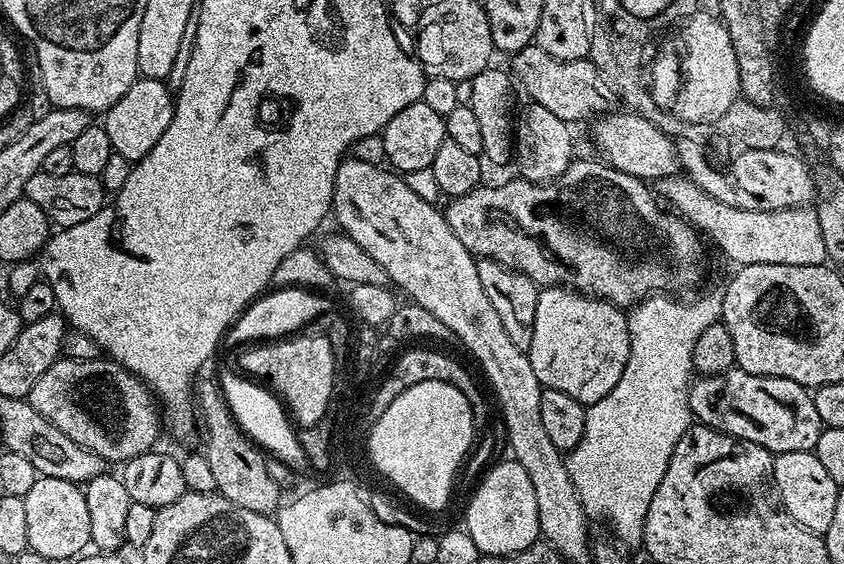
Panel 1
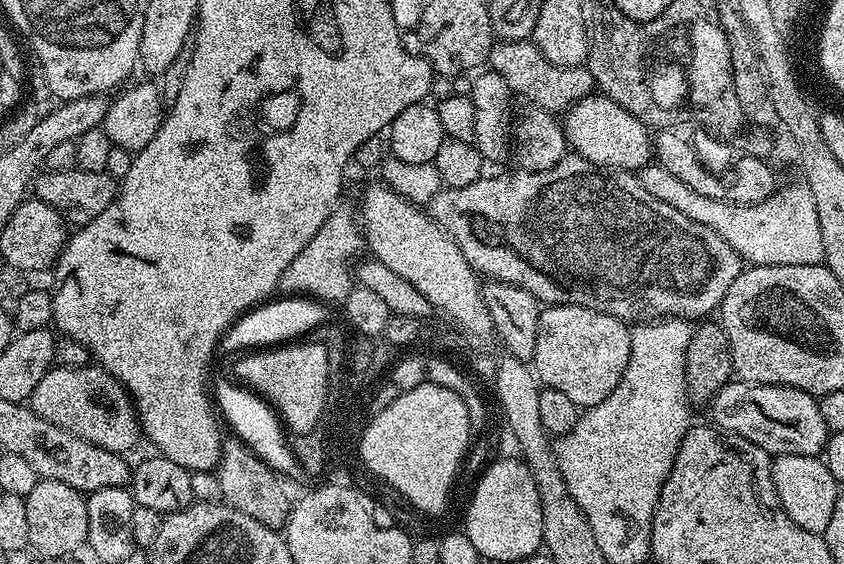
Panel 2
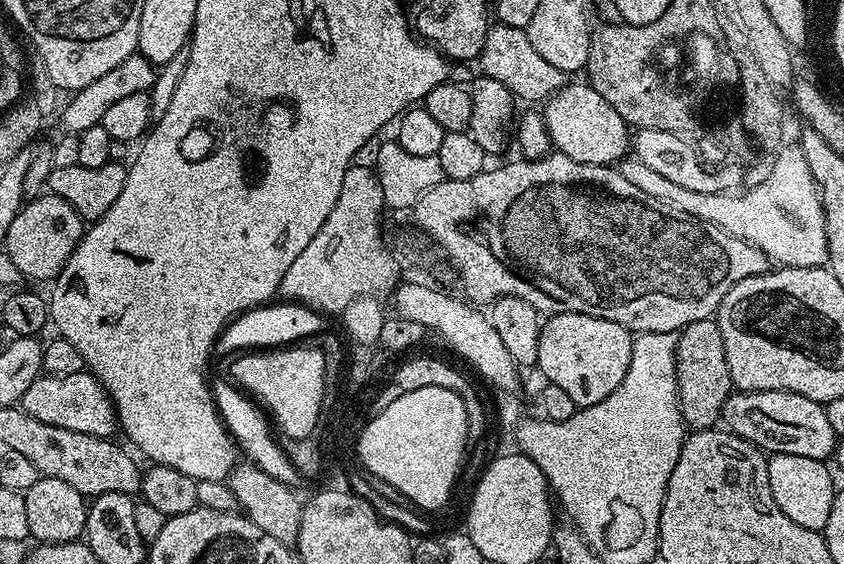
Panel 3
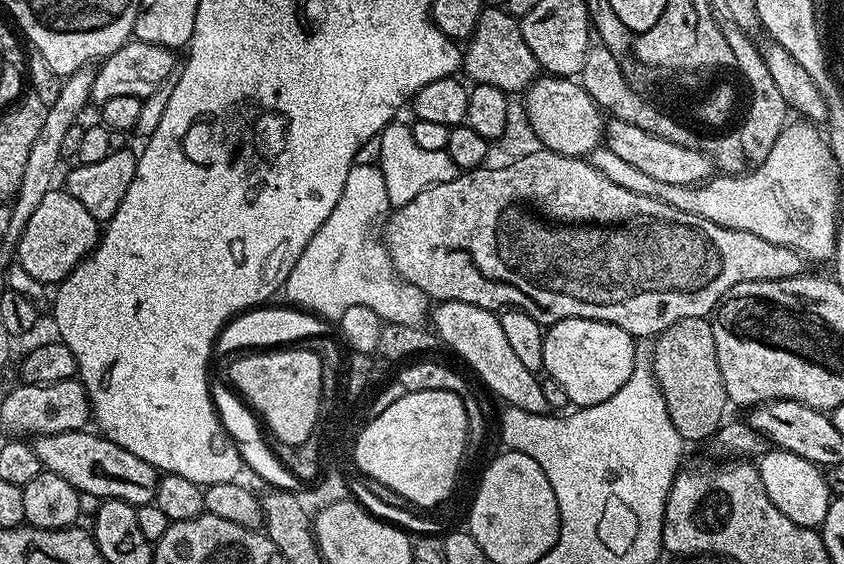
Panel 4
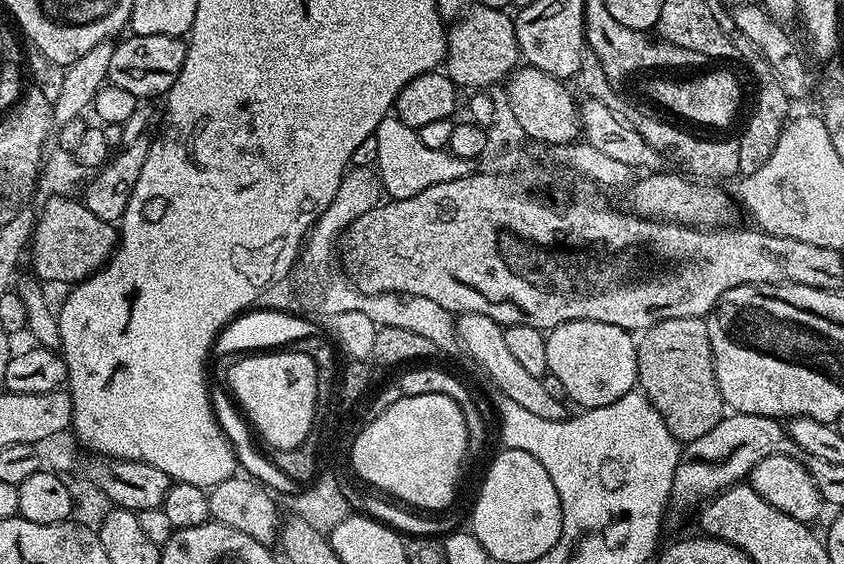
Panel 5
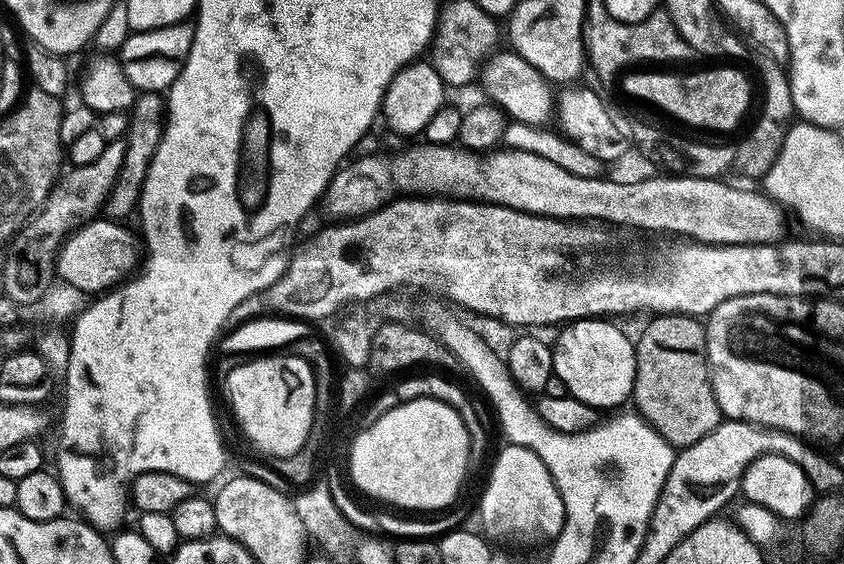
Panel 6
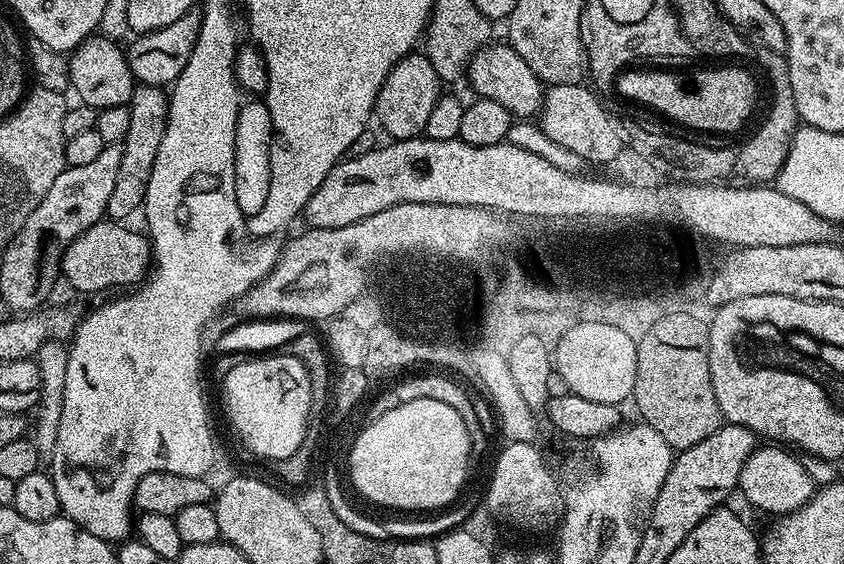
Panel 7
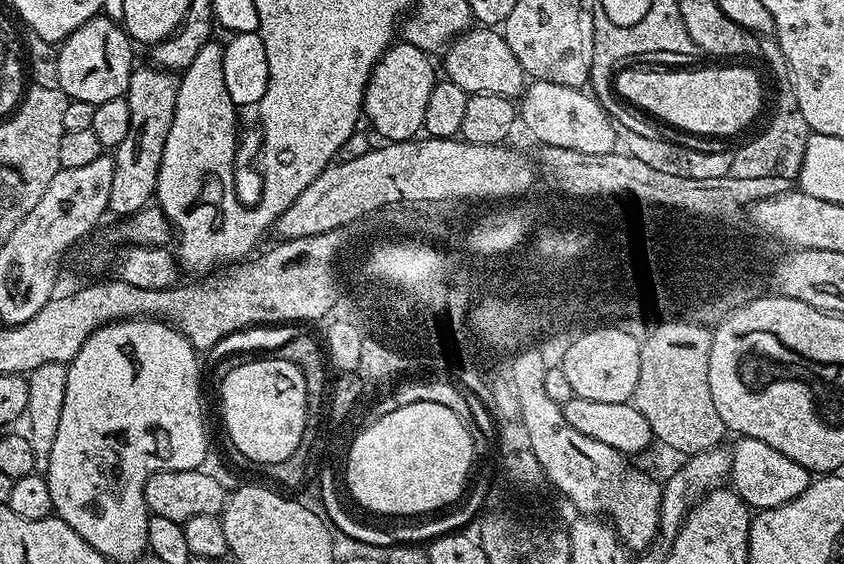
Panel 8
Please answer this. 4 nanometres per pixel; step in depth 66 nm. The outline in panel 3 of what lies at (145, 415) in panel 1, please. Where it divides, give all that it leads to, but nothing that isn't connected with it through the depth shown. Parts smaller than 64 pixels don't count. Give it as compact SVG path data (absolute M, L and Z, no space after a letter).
M87 370L61 376L41 374L34 382L30 382L30 390L22 394L18 406L30 414L30 418L38 418L38 422L62 426L62 430L74 430L78 434L111 437L112 431L115 433L118 428L116 407L108 399L108 392L98 377Z

